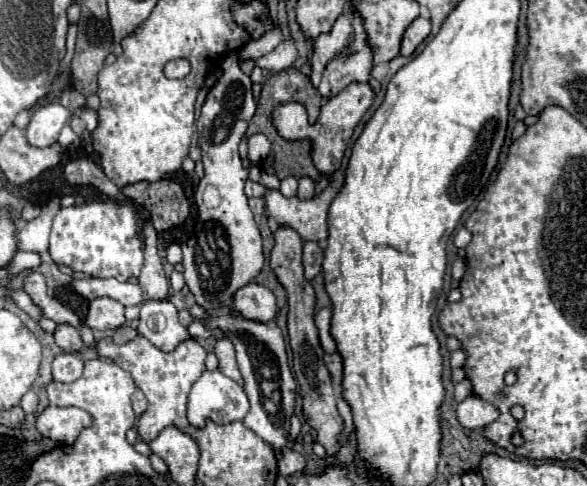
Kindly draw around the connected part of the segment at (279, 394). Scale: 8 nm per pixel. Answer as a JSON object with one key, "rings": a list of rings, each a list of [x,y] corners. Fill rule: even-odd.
{"rings":[[[240,50],[226,52],[224,56],[226,58],[220,62],[222,76],[216,86],[210,88],[202,106],[202,114],[196,122],[198,146],[202,150],[206,176],[200,180],[200,186],[194,196],[198,204],[198,222],[194,238],[182,244],[184,278],[196,302],[208,310],[208,328],[222,330],[236,346],[236,358],[244,378],[244,392],[250,400],[250,412],[246,414],[244,424],[264,442],[268,442],[274,450],[282,450],[286,446],[292,446],[292,442],[288,442],[284,434],[290,428],[290,416],[294,414],[296,402],[296,380],[288,366],[282,332],[276,324],[252,322],[230,310],[232,294],[260,272],[264,264],[264,254],[260,230],[252,218],[252,210],[244,194],[248,170],[244,170],[238,156],[238,144],[248,128],[248,120],[256,112],[252,80],[240,70]],[[206,186],[214,186],[220,192],[222,200],[218,208],[206,208],[202,200]]]}

